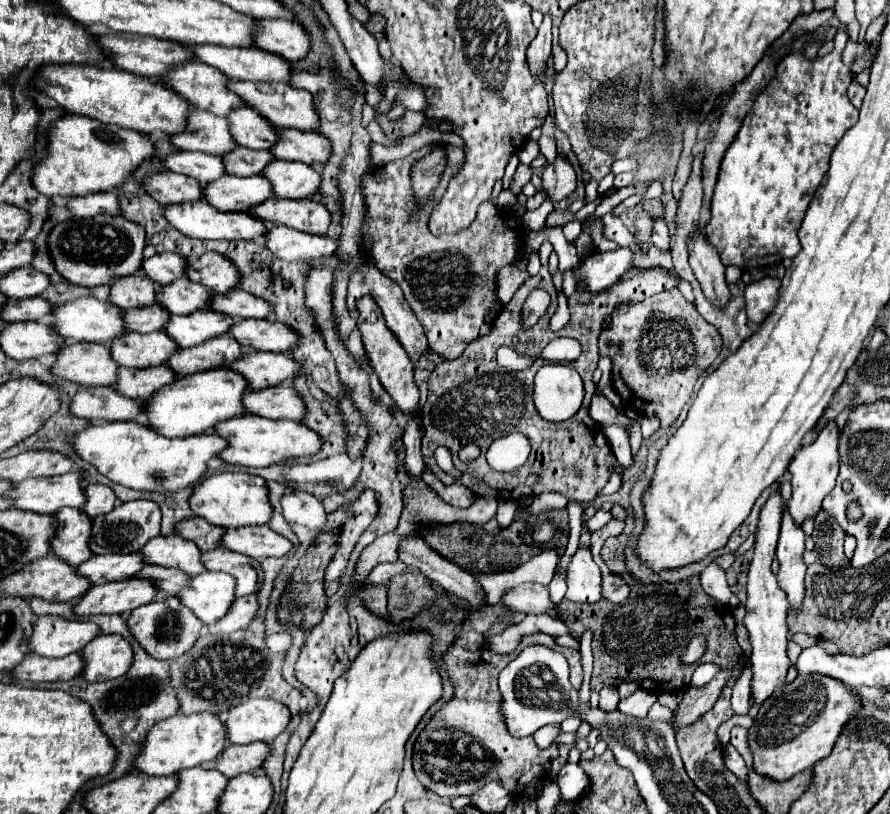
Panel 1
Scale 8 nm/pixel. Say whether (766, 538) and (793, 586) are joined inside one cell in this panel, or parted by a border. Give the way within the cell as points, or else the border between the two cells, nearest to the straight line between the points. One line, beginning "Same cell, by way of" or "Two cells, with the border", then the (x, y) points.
Two cells, with the border (776, 557), (780, 517), (782, 516), (782, 511), (785, 504)

